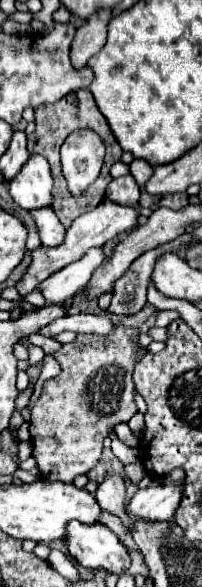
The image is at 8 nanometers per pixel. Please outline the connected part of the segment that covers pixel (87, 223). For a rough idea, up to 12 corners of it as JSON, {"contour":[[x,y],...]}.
{"contour":[[104,199],[66,241],[32,251],[16,283],[26,297],[88,249],[134,229],[138,211]]}

